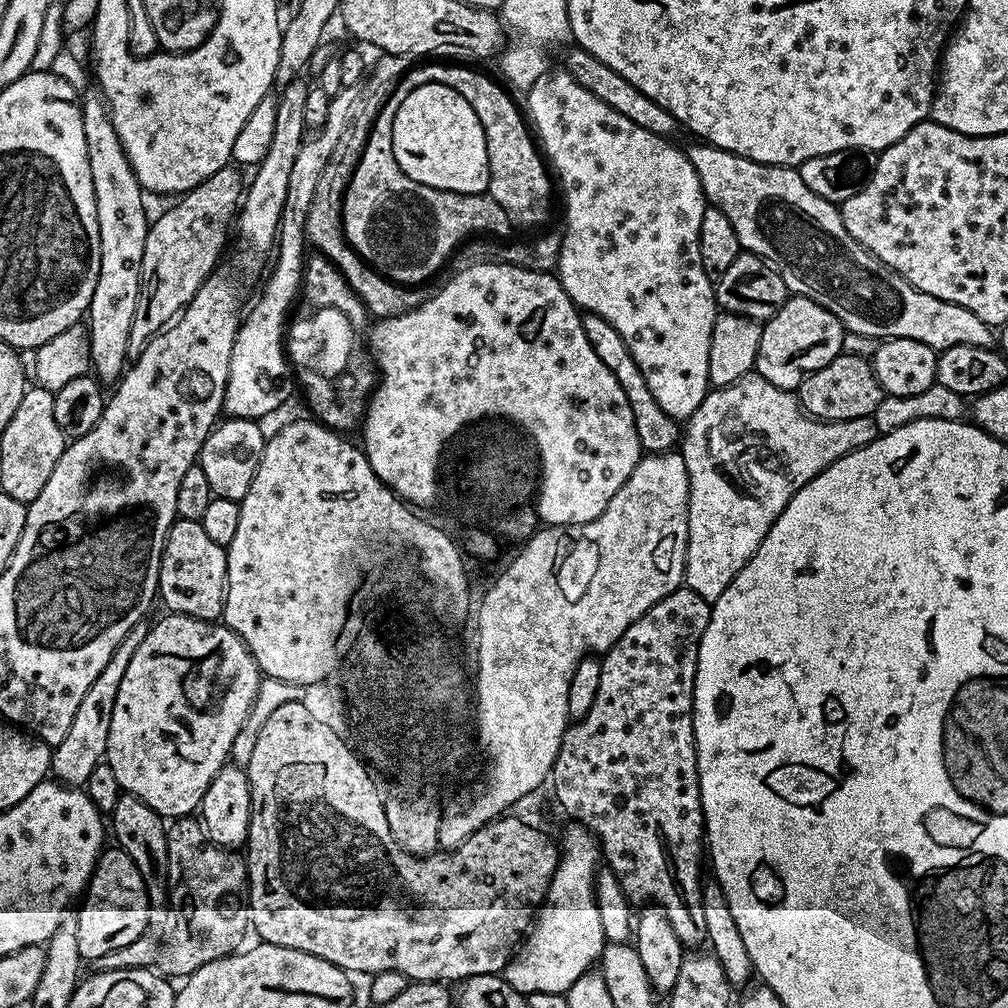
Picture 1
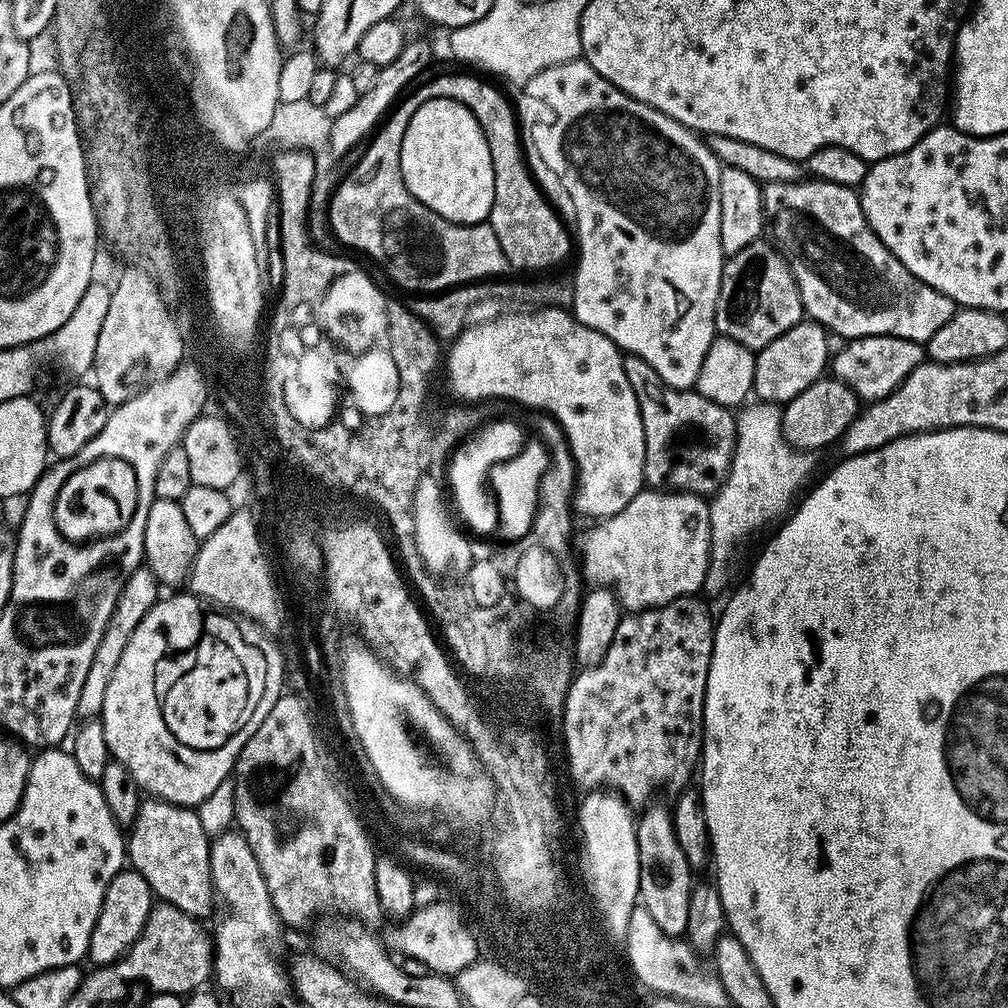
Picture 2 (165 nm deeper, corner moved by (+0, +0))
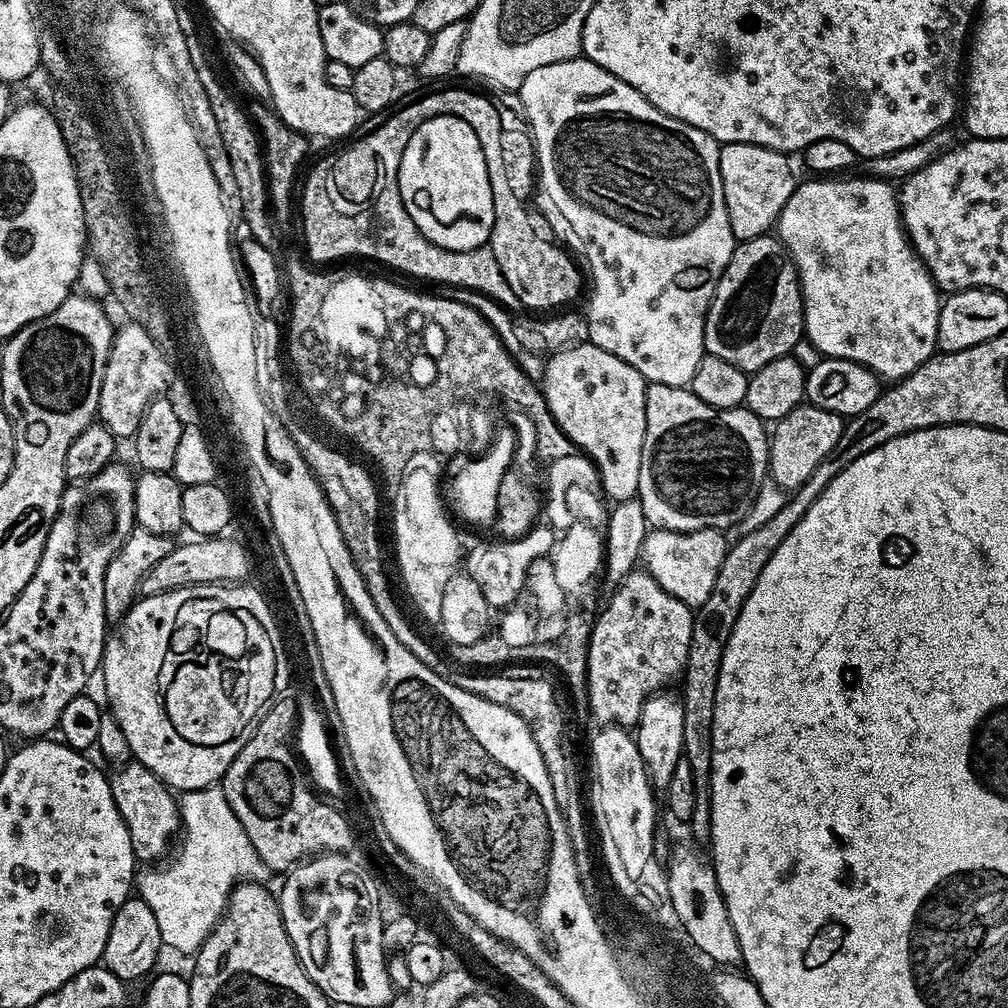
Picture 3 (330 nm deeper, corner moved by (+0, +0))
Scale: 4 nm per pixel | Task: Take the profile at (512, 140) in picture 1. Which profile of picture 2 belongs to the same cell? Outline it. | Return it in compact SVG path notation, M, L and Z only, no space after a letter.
M515 107L510 109L508 112L472 112L474 118L478 118L478 126L482 126L482 134L486 138L486 146L490 146L490 162L494 166L494 202L492 203L492 209L488 215L487 223L491 224L494 234L498 234L498 243L502 246L502 254L506 254L509 265L513 269L521 268L524 272L540 272L543 268L552 268L555 264L560 264L568 256L568 251L573 251L574 244L570 239L570 232L564 229L564 224L560 221L560 216L555 212L554 209L548 205L548 200L546 197L540 193L540 188L538 185L532 181L532 176L528 173L528 164L524 161L524 148L520 145L520 128L516 125L516 119L518 118L518 112Z

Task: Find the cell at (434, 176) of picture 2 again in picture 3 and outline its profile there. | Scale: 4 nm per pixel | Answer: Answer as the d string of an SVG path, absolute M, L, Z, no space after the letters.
M454 114L423 120L414 134L410 134L410 142L406 142L398 170L398 186L406 214L414 218L414 226L418 226L420 233L434 242L434 246L465 252L483 248L491 241L494 198L490 194L490 178L486 170L486 158L482 154L482 142L478 142L478 134L470 130L470 122Z

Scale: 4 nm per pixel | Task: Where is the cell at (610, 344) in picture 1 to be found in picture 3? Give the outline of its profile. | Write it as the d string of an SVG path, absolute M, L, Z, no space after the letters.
M649 383L646 387L646 438L642 442L642 462L638 470L638 490L636 496L642 506L642 514L646 514L649 525L653 529L665 528L675 532L693 532L694 530L706 530L707 528L719 528L729 530L735 526L739 520L744 520L748 516L748 511L756 504L756 499L760 496L760 487L768 476L768 442L770 439L769 429L765 421L758 419L748 407L738 408L715 408L702 398L693 394L691 387L685 386L675 388L665 384Z

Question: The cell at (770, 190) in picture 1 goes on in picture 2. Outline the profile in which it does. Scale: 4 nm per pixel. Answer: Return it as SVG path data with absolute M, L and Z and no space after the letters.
M815 178L774 182L763 185L763 189L764 214L770 221L766 228L770 243L786 258L796 279L805 313L829 333L837 332L843 338L897 336L927 342L934 330L946 326L957 312L958 305L949 296L914 278L914 274L910 274L910 270L890 254L866 222L857 189Z

